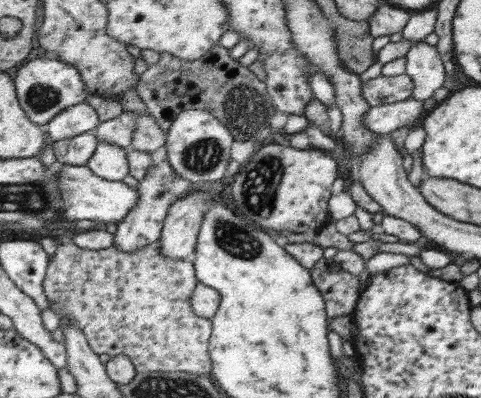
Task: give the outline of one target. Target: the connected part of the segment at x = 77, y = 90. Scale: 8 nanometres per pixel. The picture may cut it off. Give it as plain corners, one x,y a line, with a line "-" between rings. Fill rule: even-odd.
38,58
23,63
16,73
18,100
36,126
48,125
60,113
88,101
88,84
77,67
58,58

